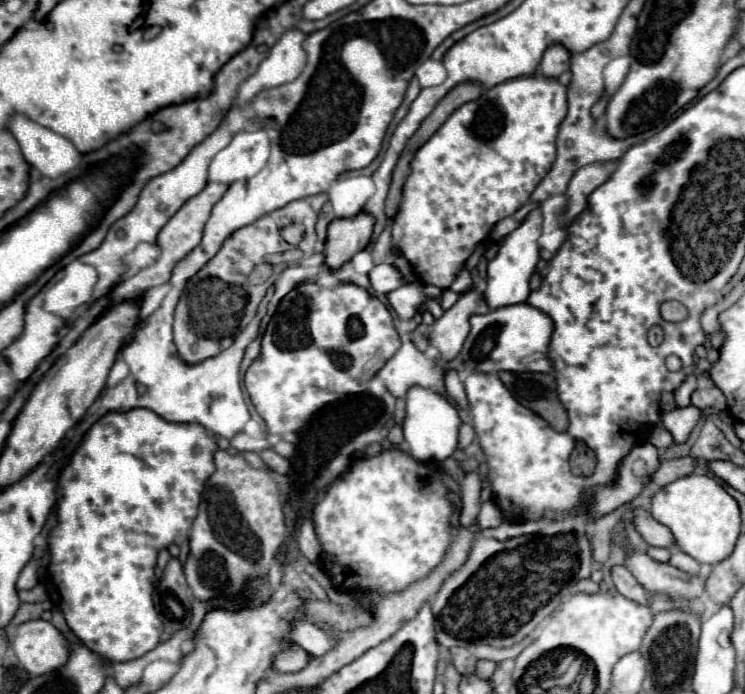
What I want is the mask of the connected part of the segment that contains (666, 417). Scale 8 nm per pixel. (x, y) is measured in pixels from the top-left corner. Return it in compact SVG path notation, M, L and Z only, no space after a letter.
M685 406L685 408L675 408L671 412L663 413L661 416L661 426L667 428L675 442L685 442L687 436L691 434L691 430L695 428L695 424L709 414L716 414L717 411L713 408L699 410L697 406Z

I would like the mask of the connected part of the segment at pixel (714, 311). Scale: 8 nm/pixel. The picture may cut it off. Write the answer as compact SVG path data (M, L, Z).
M707 308L703 314L701 314L701 328L707 332L707 334L713 334L713 332L719 332L719 322L717 322L717 314L721 312L723 308Z

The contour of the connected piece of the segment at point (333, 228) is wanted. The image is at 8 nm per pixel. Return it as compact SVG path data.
M359 212L351 218L337 218L329 224L325 242L325 264L337 270L355 252L363 250L373 234L375 218L369 212Z

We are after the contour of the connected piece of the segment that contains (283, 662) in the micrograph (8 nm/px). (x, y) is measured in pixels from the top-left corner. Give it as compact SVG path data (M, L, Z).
M293 644L275 656L273 668L279 672L299 672L309 664L309 660L311 660L311 656L301 646Z

